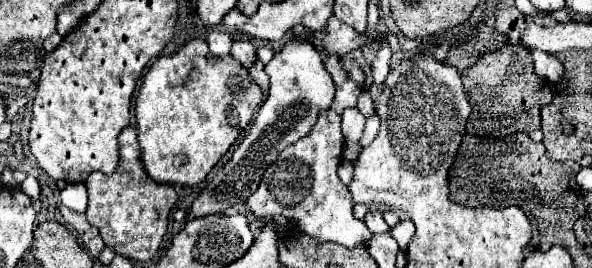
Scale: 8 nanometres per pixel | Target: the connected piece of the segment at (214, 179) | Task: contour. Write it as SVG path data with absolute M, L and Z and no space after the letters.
M288 39L284 47L274 55L274 59L264 67L270 77L270 93L260 105L250 131L240 137L230 161L222 171L210 177L200 197L194 199L192 215L202 217L210 213L220 213L228 207L240 205L248 195L252 195L266 171L266 167L278 157L278 153L308 135L316 125L320 111L328 111L334 99L334 83L328 75L322 55L306 39Z

